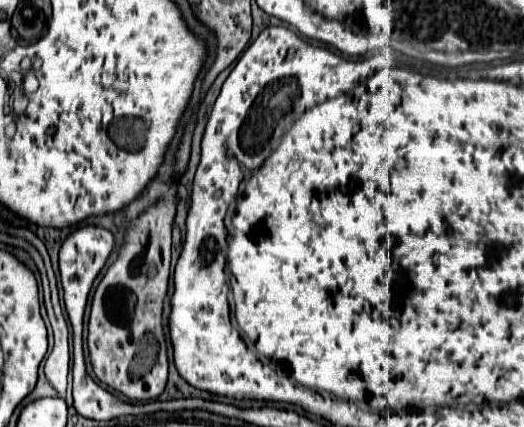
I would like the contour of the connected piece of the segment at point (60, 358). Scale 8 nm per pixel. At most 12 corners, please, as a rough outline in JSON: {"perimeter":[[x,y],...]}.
{"perimeter":[[55,321],[55,347],[45,377],[65,397],[69,373],[68,327]]}

